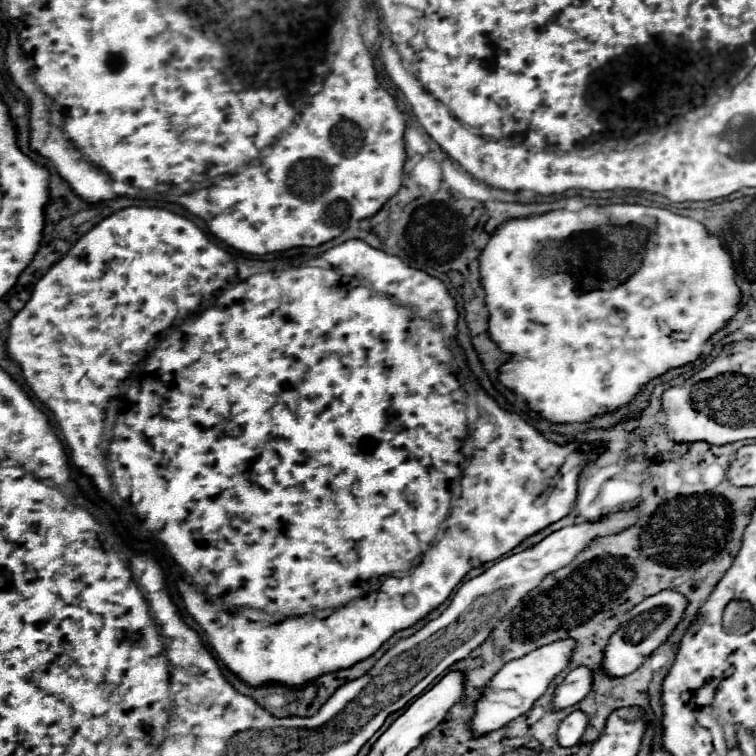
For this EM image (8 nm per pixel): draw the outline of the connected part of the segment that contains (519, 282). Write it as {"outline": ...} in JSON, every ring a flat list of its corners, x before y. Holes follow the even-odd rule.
{"outline":[[638,204,586,206,578,212,554,210,542,216,510,220,494,232,484,248,480,256,480,274,486,290,486,306,490,310,490,338,512,356,512,360,500,368,500,382,524,396,532,410,558,424,586,422,602,412,622,408,648,380,696,360,702,354,704,342,736,314,736,304,740,300,732,260,718,238,710,236,706,228,692,218],[628,224,656,232,656,244,652,244,652,240,646,242,640,270,612,290,578,292,578,286,568,272,544,276,532,266,532,256,542,240,566,240,576,232]]}

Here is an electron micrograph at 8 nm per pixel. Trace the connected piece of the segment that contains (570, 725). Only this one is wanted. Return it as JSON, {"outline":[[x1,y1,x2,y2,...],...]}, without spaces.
{"outline":[[580,710,572,712,572,714,566,716,564,722,558,726,556,742,558,742,560,746,564,746,564,748,578,744,580,736,582,736,582,732,584,732,584,728,586,728,586,724,588,724,588,718,586,718,584,712,580,712]]}

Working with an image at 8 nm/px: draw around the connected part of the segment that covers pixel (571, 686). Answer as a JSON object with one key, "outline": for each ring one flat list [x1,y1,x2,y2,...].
{"outline":[[574,668,566,674,562,684,556,686,552,694,552,710,564,710,568,706,576,706,590,690,592,674,588,668]]}

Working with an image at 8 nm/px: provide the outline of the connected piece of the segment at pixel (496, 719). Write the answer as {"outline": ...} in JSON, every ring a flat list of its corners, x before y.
{"outline":[[560,640,560,642,552,642,548,646,536,648,534,652,504,664,504,668,500,668,500,672,488,682,488,688,476,700,474,716,470,718,472,738,486,736,488,732,494,732,494,730,506,726,508,722,512,722,514,718,526,714,532,708,532,704,546,692,552,678,568,666,572,650,574,650,574,640]]}

